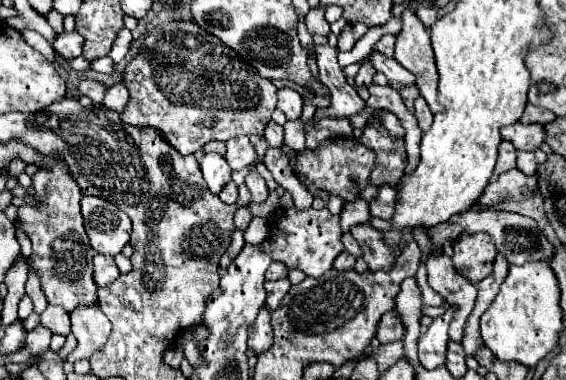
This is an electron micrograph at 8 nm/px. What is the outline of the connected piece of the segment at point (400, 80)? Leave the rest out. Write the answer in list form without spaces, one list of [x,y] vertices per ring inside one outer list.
[[[374,54],[372,56],[372,64],[378,72],[382,72],[388,80],[390,80],[390,86],[392,88],[402,88],[402,86],[408,86],[408,84],[414,84],[416,78],[402,66],[398,64],[394,58],[386,58],[384,54]]]

